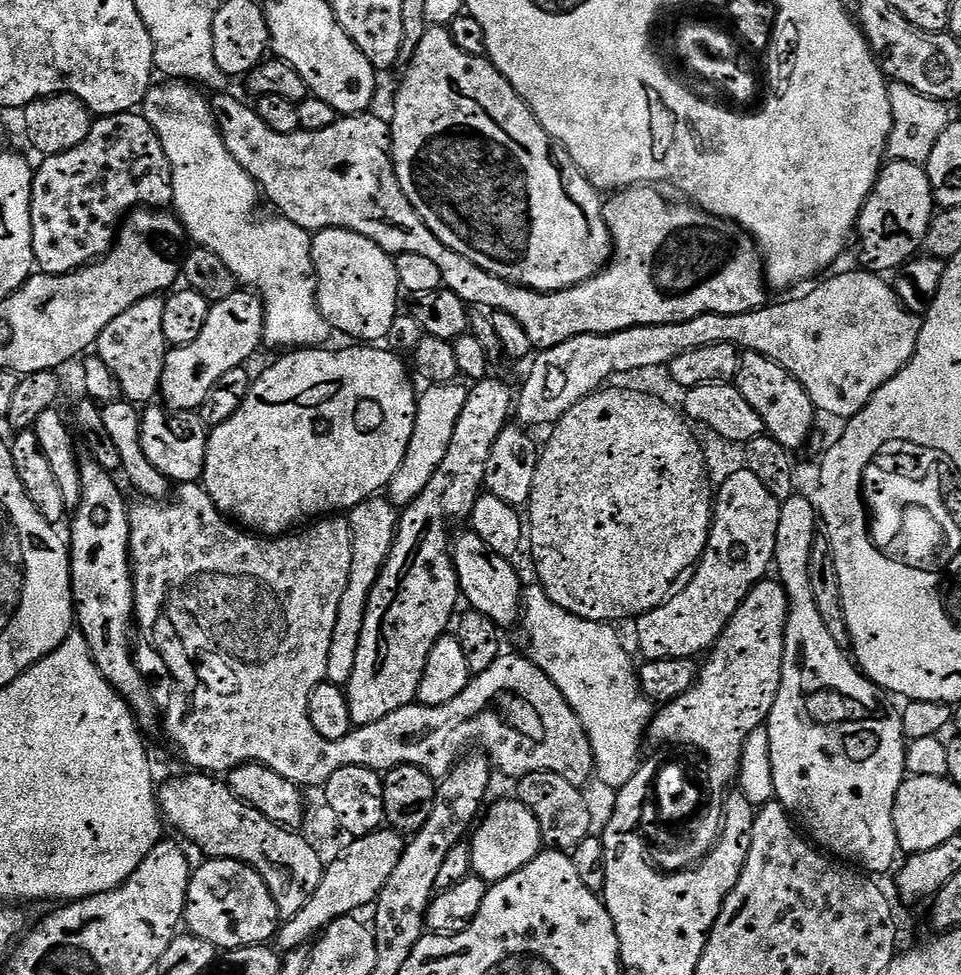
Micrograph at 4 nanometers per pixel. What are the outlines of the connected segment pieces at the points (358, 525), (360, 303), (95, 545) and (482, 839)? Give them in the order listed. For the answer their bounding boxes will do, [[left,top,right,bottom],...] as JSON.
[[326,496,398,685],[312,228,402,342],[70,459,156,730],[470,800,542,886]]

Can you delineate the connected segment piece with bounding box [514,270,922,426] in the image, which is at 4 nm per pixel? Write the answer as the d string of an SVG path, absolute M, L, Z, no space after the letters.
M861 270L831 276L820 282L825 284L817 283L812 286L817 288L809 287L809 292L797 300L788 300L785 304L769 303L746 314L702 314L686 322L634 326L621 332L612 332L608 336L575 336L558 346L545 348L531 361L532 369L520 392L518 388L518 399L514 404L515 419L520 419L517 421L524 426L555 425L575 404L592 393L601 391L611 381L608 380L611 376L620 376L623 372L644 372L647 368L660 368L663 364L664 367L670 366L674 358L682 354L715 344L734 344L737 349L770 357L778 362L778 366L787 368L788 373L804 387L806 394L810 394L817 413L854 418L883 384L890 382L890 378L894 378L910 363L922 320L900 303L895 287L889 281L887 284L883 275Z

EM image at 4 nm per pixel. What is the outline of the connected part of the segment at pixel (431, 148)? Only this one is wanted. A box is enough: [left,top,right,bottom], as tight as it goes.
[390,26,612,292]

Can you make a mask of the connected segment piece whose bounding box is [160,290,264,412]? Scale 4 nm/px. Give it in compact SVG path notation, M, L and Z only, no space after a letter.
M238 290L230 294L222 302L212 304L210 318L206 318L206 326L202 326L202 334L181 348L169 347L164 355L164 369L160 379L160 396L163 403L173 412L191 412L199 409L200 403L214 390L218 378L226 374L226 370L245 367L248 359L264 344L264 301L251 290Z

